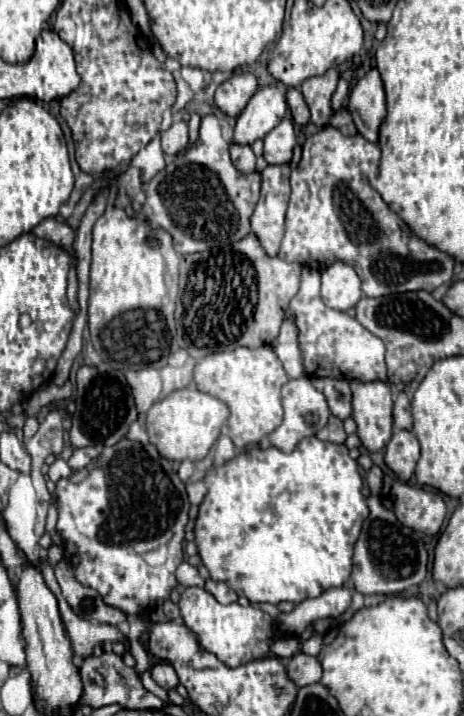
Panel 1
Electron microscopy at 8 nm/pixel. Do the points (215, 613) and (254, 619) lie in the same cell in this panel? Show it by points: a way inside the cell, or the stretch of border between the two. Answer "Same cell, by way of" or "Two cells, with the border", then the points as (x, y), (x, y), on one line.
Same cell, by way of (236, 612)

